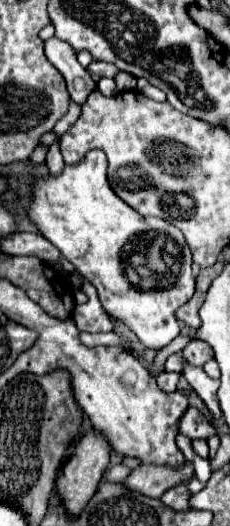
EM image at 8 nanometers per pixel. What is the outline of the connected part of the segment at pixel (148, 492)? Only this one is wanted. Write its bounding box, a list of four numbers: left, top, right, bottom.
[122,464,194,498]

